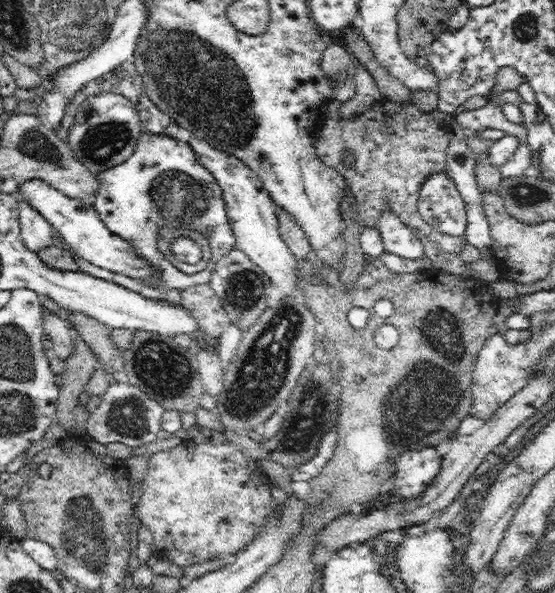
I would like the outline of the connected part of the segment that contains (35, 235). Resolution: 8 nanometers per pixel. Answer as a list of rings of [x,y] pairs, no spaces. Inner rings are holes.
[[[24,200],[19,201],[19,226],[20,240],[30,251],[39,252],[51,246],[54,237],[60,238],[60,234],[50,226],[42,214]]]

